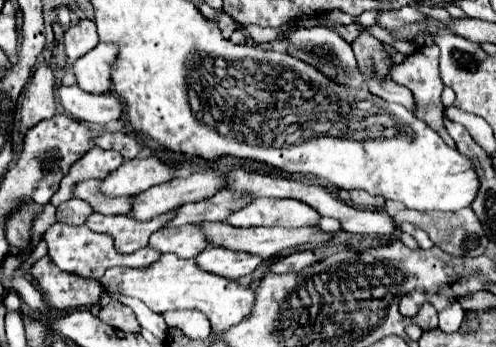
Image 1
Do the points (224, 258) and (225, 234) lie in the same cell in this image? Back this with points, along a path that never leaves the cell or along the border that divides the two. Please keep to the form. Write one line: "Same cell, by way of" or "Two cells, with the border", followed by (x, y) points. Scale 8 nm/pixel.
Two cells, with the border (211, 246), (220, 246), (234, 251), (243, 251), (246, 253), (259, 255), (260, 257), (263, 257), (265, 260)

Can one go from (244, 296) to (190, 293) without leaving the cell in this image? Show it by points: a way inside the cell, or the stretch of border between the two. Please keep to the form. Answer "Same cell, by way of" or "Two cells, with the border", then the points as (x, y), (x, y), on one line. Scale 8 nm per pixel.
Same cell, by way of (217, 300)

